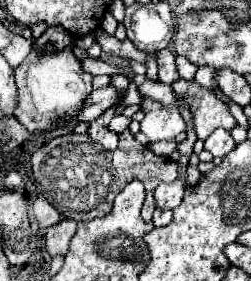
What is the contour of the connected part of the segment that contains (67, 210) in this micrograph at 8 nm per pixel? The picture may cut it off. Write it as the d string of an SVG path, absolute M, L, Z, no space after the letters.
M129 130L119 136L119 146L113 152L103 150L87 134L65 132L39 148L31 158L31 166L39 194L43 194L49 204L53 204L53 208L57 208L65 218L75 222L87 222L105 216L113 208L113 198L117 192L121 192L121 188L125 188L131 180L140 180L146 189L141 217L150 223L155 210L155 186L161 182L173 182L177 178L177 164L169 158L155 156L147 146L137 142Z

